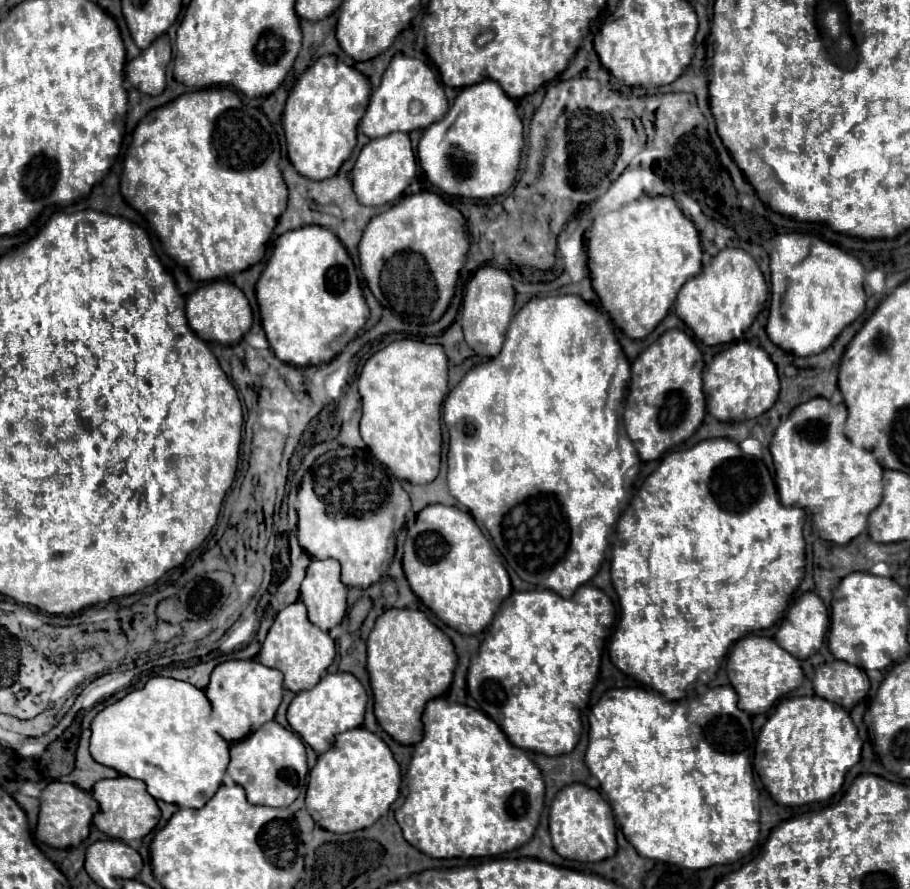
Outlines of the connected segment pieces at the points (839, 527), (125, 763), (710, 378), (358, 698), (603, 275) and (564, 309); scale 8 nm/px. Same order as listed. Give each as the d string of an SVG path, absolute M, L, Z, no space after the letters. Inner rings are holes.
M813 398L793 408L789 418L775 430L773 440L769 444L781 504L803 508L809 516L813 535L821 540L829 540L837 546L845 546L849 540L853 540L867 528L867 518L879 506L883 488L883 468L869 450L855 448L847 440L847 436L843 434L845 420L845 404L831 404L825 398Z
M155 676L139 690L129 692L115 704L103 708L91 722L89 752L95 762L117 770L123 776L143 780L155 800L183 808L203 808L217 788L229 766L229 742L211 728L211 702L203 690L189 682Z
M746 340L731 344L727 350L719 352L703 372L703 392L707 398L707 412L721 422L743 422L757 418L767 412L779 394L777 368L769 354L761 346Z
M347 672L325 674L317 686L299 692L293 698L287 710L287 720L303 742L307 742L317 754L323 754L331 748L337 734L363 724L365 706L367 706L367 692L353 674Z
M641 196L617 212L595 216L585 242L593 290L615 326L633 340L651 334L667 316L679 288L701 272L699 232L671 196Z
M551 296L551 298L531 298L511 320L511 326L505 336L503 350L497 358L488 359L475 368L471 368L463 380L449 392L443 404L443 420L449 428L449 454L447 454L447 484L449 492L469 508L471 516L483 524L497 550L503 554L507 564L517 572L525 582L531 582L541 588L549 588L559 596L567 598L597 574L605 550L609 546L609 536L615 530L615 524L629 504L631 489L639 473L641 461L635 452L631 440L627 440L623 413L625 409L625 390L629 384L629 360L625 358L607 314L589 306L579 296Z

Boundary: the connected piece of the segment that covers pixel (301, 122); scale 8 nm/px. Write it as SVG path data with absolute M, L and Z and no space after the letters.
M321 56L299 76L283 112L287 154L299 174L311 180L325 180L337 174L357 144L357 124L367 110L369 96L369 78L339 62L337 56Z

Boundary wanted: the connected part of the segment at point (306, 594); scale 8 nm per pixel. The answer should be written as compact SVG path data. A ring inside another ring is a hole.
M311 560L301 584L301 602L307 606L309 620L325 632L341 624L347 612L347 588L339 576L337 560Z

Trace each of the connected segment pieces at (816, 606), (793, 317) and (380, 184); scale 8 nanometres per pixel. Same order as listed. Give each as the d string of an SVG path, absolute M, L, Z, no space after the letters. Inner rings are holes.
M805 592L787 610L775 634L777 644L795 658L805 660L815 654L829 628L829 612L815 592Z
M797 232L776 235L769 254L773 296L767 334L773 344L795 356L811 356L831 346L839 332L863 314L867 300L861 262L840 246L807 235ZM783 300L787 300L787 304L783 304Z
M393 132L383 138L371 140L359 154L355 168L351 172L353 176L353 190L361 204L365 206L381 206L387 202L397 200L405 188L412 183L418 172L418 163L415 160L409 134L405 132Z

